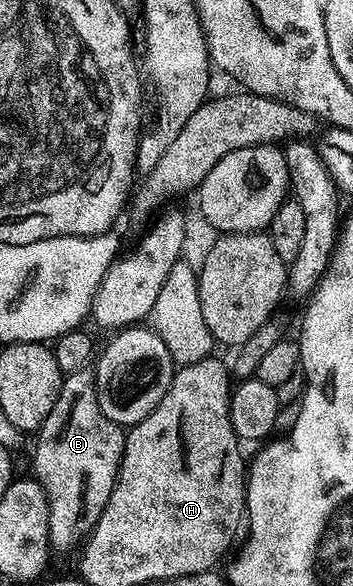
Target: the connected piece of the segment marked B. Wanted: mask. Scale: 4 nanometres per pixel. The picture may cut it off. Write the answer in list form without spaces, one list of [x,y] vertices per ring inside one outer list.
[[[94,367],[66,373],[57,402],[53,402],[49,418],[45,418],[34,437],[33,476],[45,490],[49,502],[52,549],[71,548],[75,543],[76,547],[90,532],[97,518],[101,518],[101,510],[105,510],[105,502],[109,502],[109,494],[113,494],[123,457],[124,439],[124,429],[101,414]]]

